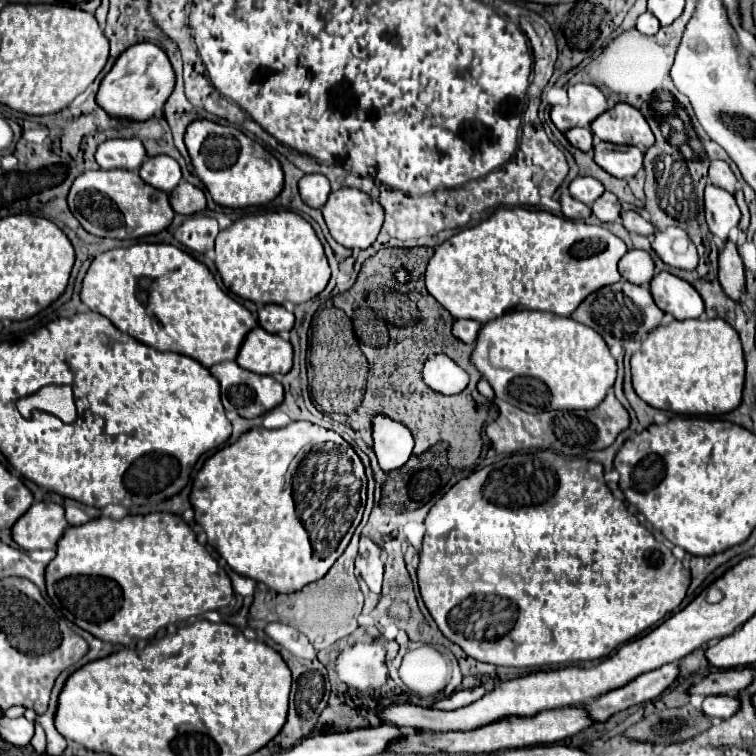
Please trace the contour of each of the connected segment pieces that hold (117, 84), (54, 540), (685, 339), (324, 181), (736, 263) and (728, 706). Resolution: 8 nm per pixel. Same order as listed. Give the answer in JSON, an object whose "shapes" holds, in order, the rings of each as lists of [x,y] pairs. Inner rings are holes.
{"shapes":[[[[149,42],[134,44],[124,50],[112,70],[100,84],[96,102],[112,116],[128,116],[130,120],[148,120],[164,106],[166,98],[174,88],[174,70],[166,52]]],[[[36,502],[32,508],[14,524],[12,538],[24,550],[56,548],[68,522],[64,508],[54,502]]],[[[696,318],[696,320],[672,320],[668,326],[654,328],[642,342],[642,348],[632,356],[632,384],[636,394],[654,408],[670,410],[686,416],[720,416],[732,412],[744,390],[746,362],[738,332],[720,318]]],[[[306,174],[298,182],[302,200],[312,208],[322,208],[330,196],[330,182],[324,174]]],[[[726,240],[718,254],[718,278],[724,292],[728,292],[732,300],[740,300],[744,288],[744,268],[738,248],[732,240]]],[[[706,696],[702,702],[700,712],[706,718],[730,718],[738,708],[738,698],[736,696]]]]}

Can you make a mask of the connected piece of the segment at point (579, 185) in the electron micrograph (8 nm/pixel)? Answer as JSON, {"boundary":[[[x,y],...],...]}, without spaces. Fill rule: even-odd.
{"boundary":[[[590,176],[574,178],[568,188],[570,188],[572,198],[576,198],[576,200],[588,204],[588,206],[592,206],[594,200],[604,194],[604,186],[596,178],[590,178]]]}

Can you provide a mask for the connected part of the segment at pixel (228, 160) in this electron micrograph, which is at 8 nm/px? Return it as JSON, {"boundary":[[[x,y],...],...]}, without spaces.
{"boundary":[[[194,120],[184,134],[184,144],[192,158],[198,178],[204,182],[212,200],[228,208],[244,208],[270,202],[282,190],[280,162],[261,144],[246,138],[234,126],[222,126],[212,120]]]}

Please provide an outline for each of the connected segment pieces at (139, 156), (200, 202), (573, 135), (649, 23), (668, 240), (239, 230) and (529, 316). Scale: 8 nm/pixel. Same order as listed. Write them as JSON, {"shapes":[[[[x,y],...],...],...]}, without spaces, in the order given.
{"shapes":[[[[138,138],[106,140],[96,150],[96,162],[104,170],[112,170],[112,168],[138,170],[144,158],[146,158],[146,152]]],[[[180,182],[170,194],[170,206],[176,214],[184,214],[184,216],[198,214],[206,208],[206,196],[200,188],[188,182]]],[[[572,128],[568,132],[564,132],[564,136],[568,138],[568,142],[572,146],[576,146],[582,152],[588,152],[592,148],[592,132],[588,128]]],[[[644,12],[644,14],[638,18],[638,24],[636,24],[636,28],[638,28],[642,34],[648,34],[648,36],[652,36],[652,34],[656,34],[656,32],[658,32],[658,28],[660,28],[660,22],[656,20],[656,16],[652,16],[652,12]]],[[[672,226],[662,232],[656,232],[652,236],[652,248],[662,258],[662,262],[674,268],[690,270],[698,264],[696,246],[692,244],[692,240],[688,240],[688,234],[682,228]]],[[[290,210],[244,216],[222,230],[216,238],[216,268],[230,292],[256,304],[302,304],[318,296],[330,280],[322,242],[314,228]]],[[[516,310],[482,326],[472,354],[474,366],[490,382],[494,394],[524,412],[538,414],[544,410],[590,410],[596,408],[616,382],[618,364],[610,354],[604,338],[572,318],[562,318],[552,312]]]]}

